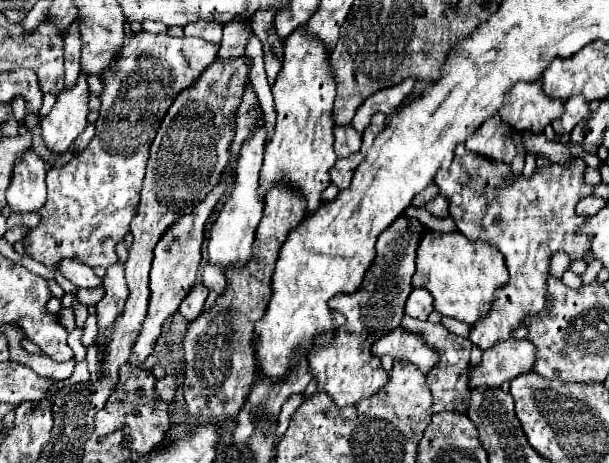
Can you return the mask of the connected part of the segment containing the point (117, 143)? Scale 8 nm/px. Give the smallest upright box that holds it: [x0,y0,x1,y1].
[23,30,219,270]

